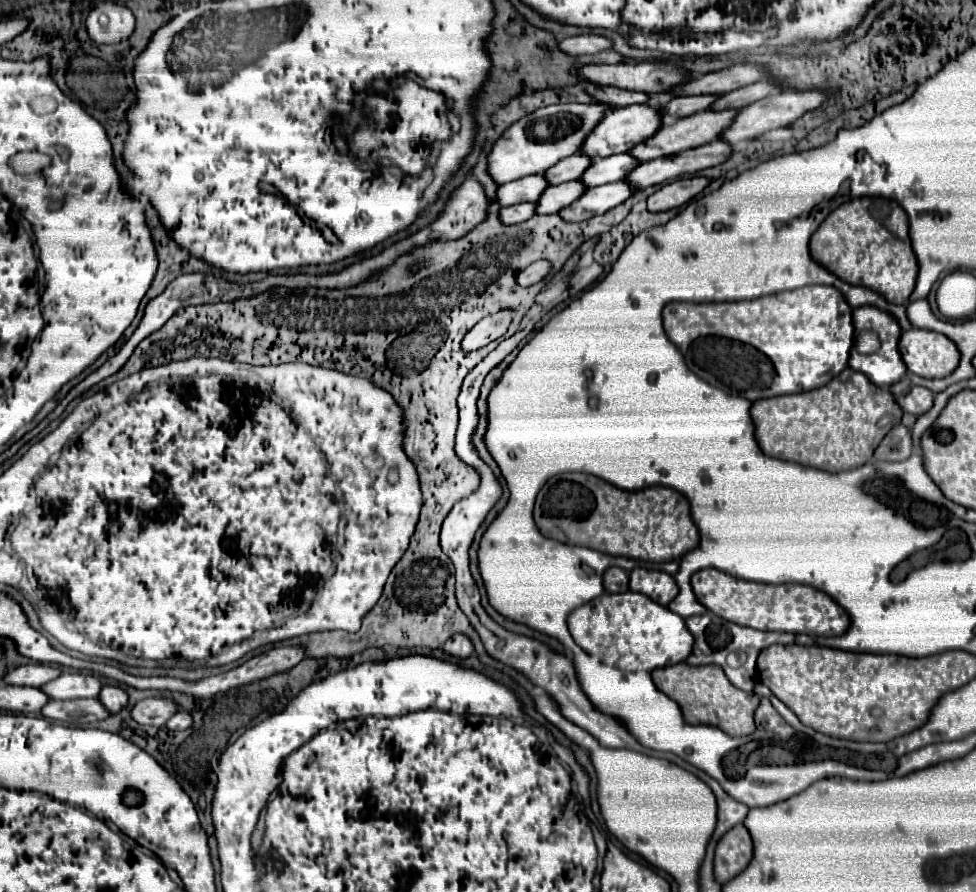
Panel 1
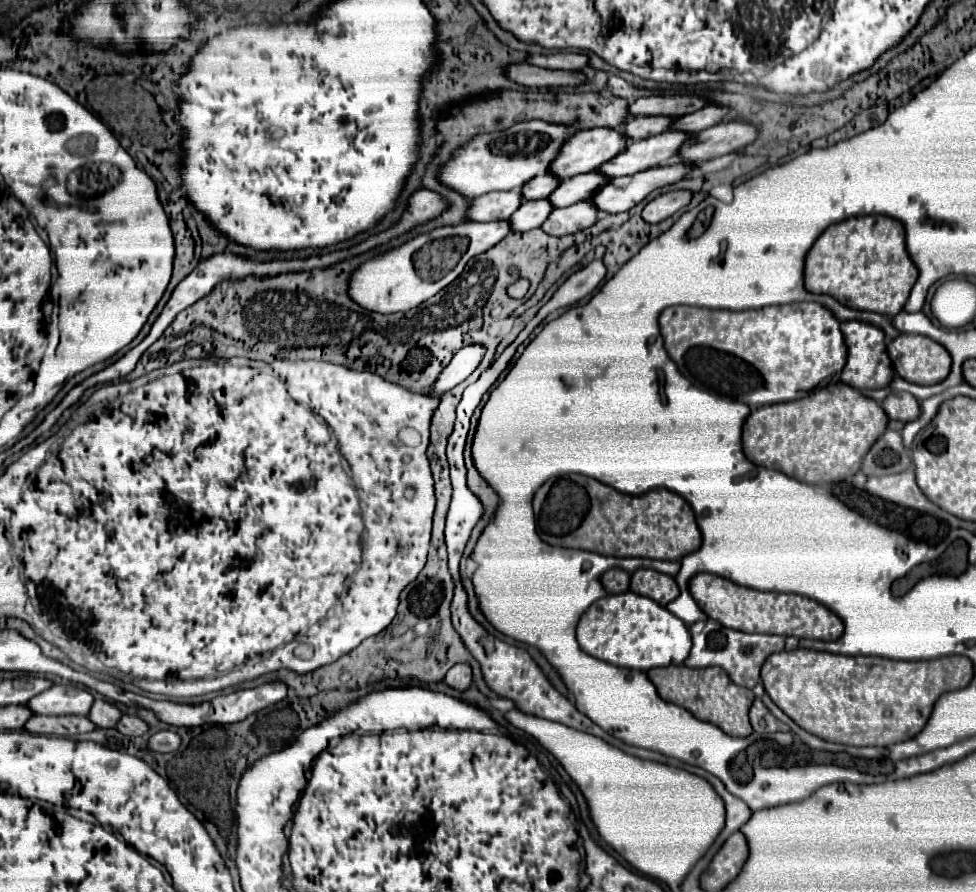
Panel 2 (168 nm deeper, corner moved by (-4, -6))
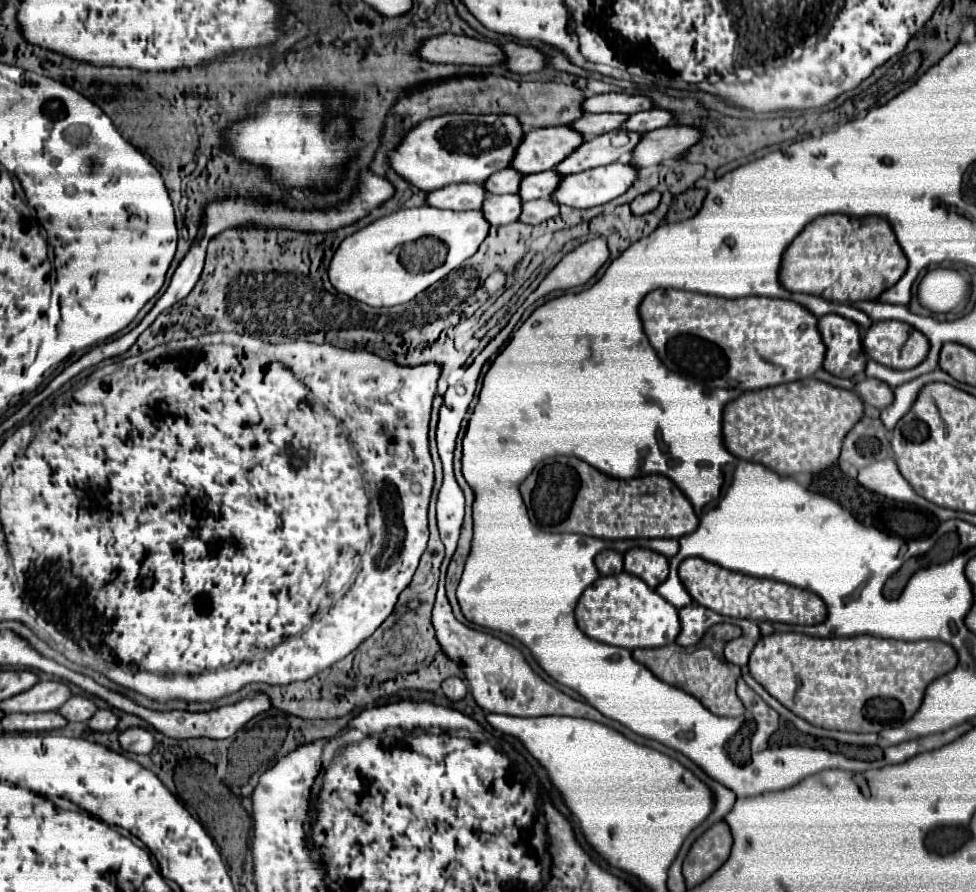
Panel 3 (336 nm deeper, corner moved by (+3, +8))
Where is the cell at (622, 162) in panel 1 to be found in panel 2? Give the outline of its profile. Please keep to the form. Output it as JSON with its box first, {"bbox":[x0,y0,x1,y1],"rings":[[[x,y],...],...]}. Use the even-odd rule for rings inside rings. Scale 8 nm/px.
{"bbox":[550,170,610,208],"rings":[[[598,170],[586,172],[586,174],[578,174],[578,176],[572,176],[572,178],[566,178],[556,188],[556,192],[550,194],[550,202],[554,204],[554,208],[564,208],[564,206],[576,204],[578,200],[590,200],[608,182],[610,182],[610,178],[604,176],[604,174],[600,174]]]}

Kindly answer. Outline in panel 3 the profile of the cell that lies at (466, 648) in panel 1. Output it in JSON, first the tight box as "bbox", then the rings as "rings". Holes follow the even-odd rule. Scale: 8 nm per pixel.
{"bbox":[443,678,467,702],"rings":[[[449,678],[447,682],[443,682],[443,692],[449,700],[457,702],[457,700],[463,700],[465,694],[467,694],[467,686],[461,678]]]}

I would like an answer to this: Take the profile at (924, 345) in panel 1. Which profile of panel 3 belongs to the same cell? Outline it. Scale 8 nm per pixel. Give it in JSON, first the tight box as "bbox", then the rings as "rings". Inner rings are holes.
{"bbox":[863,320,927,370],"rings":[[[899,320],[873,322],[863,336],[867,356],[895,370],[915,368],[927,356],[927,338]]]}

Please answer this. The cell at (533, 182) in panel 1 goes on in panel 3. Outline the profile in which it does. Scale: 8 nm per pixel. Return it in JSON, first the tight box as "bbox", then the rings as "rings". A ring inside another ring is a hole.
{"bbox":[425,184,485,210],"rings":[[[451,184],[429,192],[425,204],[439,210],[479,210],[485,194],[481,184]]]}

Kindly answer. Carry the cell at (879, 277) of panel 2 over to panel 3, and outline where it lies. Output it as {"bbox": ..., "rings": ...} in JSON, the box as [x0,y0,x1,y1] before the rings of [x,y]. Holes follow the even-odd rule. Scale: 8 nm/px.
{"bbox":[779,214,907,302],"rings":[[[829,214],[813,220],[785,250],[779,282],[789,292],[813,294],[833,302],[859,302],[877,298],[907,270],[907,258],[887,220],[867,216],[849,218]]]}

